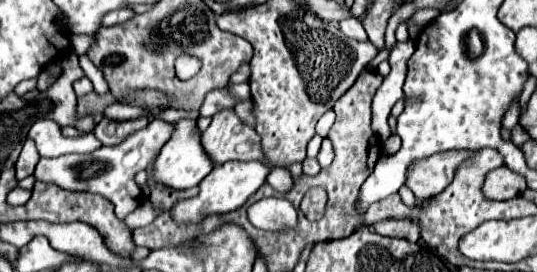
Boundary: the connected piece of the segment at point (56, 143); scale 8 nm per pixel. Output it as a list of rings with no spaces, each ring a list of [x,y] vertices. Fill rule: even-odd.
[[[41,119],[29,129],[29,137],[37,143],[41,157],[58,157],[71,153],[93,153],[101,147],[101,143],[93,137],[93,133],[85,133],[81,137],[69,139],[61,133],[61,127],[51,119]]]

